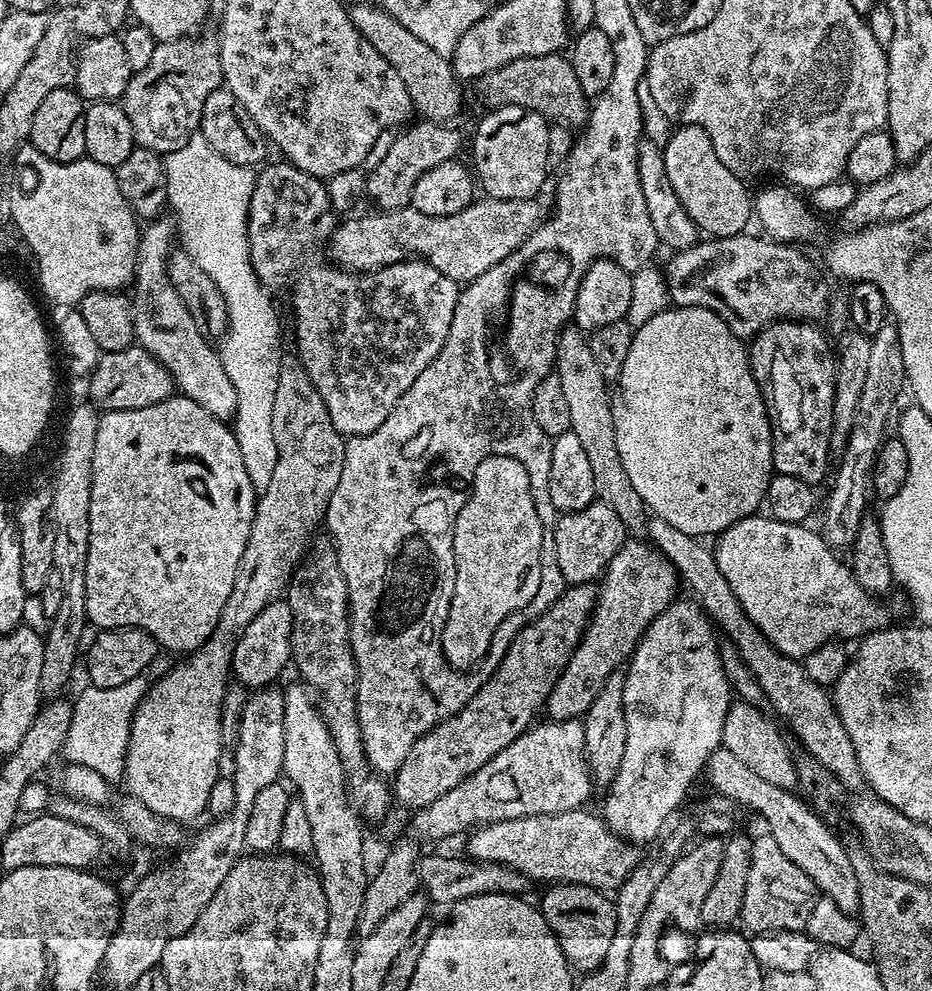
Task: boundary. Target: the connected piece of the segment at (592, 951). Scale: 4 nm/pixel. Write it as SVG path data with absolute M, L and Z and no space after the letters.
M553 883L538 901L540 913L544 915L546 926L554 934L562 954L568 960L573 973L587 974L602 966L606 950L616 933L616 909L613 901L599 888L581 884Z

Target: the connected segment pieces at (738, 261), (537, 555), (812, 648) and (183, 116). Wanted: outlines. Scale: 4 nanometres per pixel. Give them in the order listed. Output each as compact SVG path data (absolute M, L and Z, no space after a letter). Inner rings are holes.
M748 235L704 238L695 247L676 252L666 267L669 301L678 308L705 308L718 314L733 334L745 342L751 341L763 328L768 328L777 320L823 321L830 303L825 273L820 273L806 257L800 256L796 249L799 247L791 243L771 238L759 240Z
M491 456L475 461L473 468L476 469L472 472L468 501L461 508L459 505L451 526L456 571L452 577L450 610L440 639L446 662L457 670L475 669L488 653L494 630L534 598L542 570L542 534L546 530L546 525L538 518L538 510L534 510L530 478L526 478L522 462L505 456Z
M753 514L747 516L746 518L740 519L736 523L732 523L726 531L722 532L717 539L717 546L714 546L714 556L717 564L724 574L724 577L734 594L736 594L742 608L744 608L746 614L748 614L750 620L757 626L765 636L767 640L775 646L780 653L797 660L802 660L805 656L816 652L823 645L829 644L835 640L843 640L849 642L848 640L857 641L868 636L872 632L878 632L883 628L889 627L893 623L893 610L882 601L879 597L868 593L864 587L858 582L857 578L852 574L851 567L844 561L844 563L836 560L837 553L829 547L827 542L825 542L823 535L819 531L812 531L806 524L796 524L796 523L784 523L778 522L776 519L766 515L766 514Z
M215 35L199 36L159 41L146 70L132 73L122 97L122 106L126 110L126 118L130 118L130 126L134 126L134 138L139 147L167 154L182 150L182 146L186 146L186 142L190 142L190 138L197 135L206 98L210 98L210 94L214 94L214 90L221 88L224 82L219 39Z

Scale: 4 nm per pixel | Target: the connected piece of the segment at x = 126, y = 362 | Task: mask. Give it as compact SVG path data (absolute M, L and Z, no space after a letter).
M133 346L101 355L90 377L91 403L104 412L138 410L170 399L174 394L171 374L145 348Z

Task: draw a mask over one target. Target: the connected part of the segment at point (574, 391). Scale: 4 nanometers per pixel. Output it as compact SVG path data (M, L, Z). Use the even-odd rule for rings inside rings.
M565 326L560 329L560 337L556 343L554 375L558 378L558 382L562 382L562 391L570 410L571 431L582 445L586 459L590 461L596 500L610 506L610 510L614 510L614 514L622 518L625 529L633 537L647 537L646 526L650 519L647 509L642 498L638 498L638 490L634 490L626 469L622 467L622 458L618 458L609 381L602 378L602 370L598 370L598 362L594 362L589 337L575 326Z

